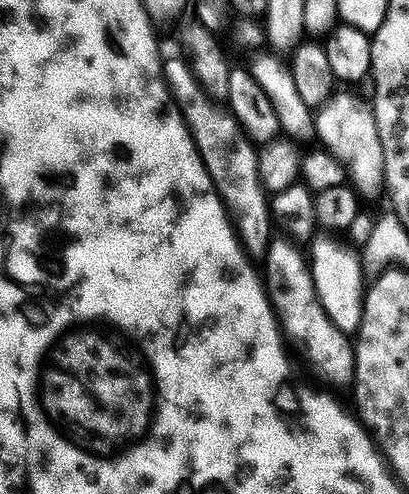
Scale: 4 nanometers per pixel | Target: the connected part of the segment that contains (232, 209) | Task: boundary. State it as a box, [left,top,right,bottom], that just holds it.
[163,58,271,256]

